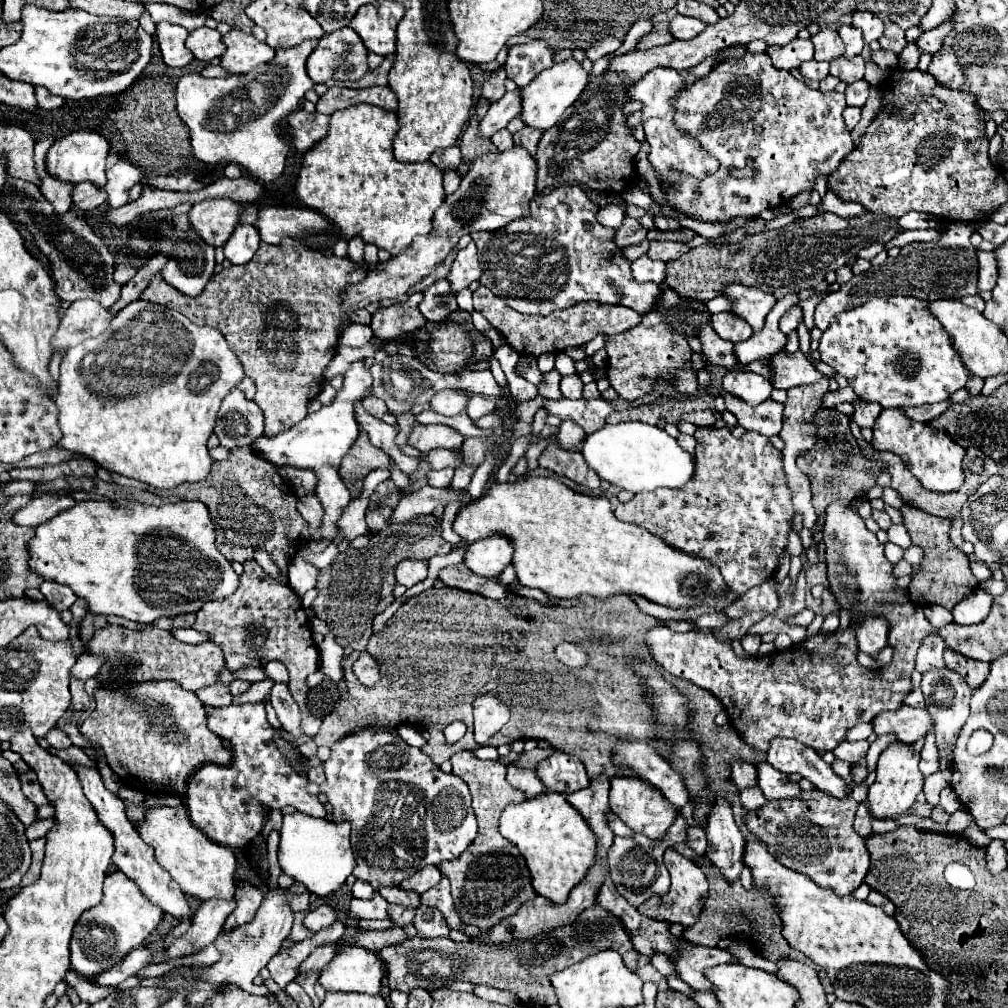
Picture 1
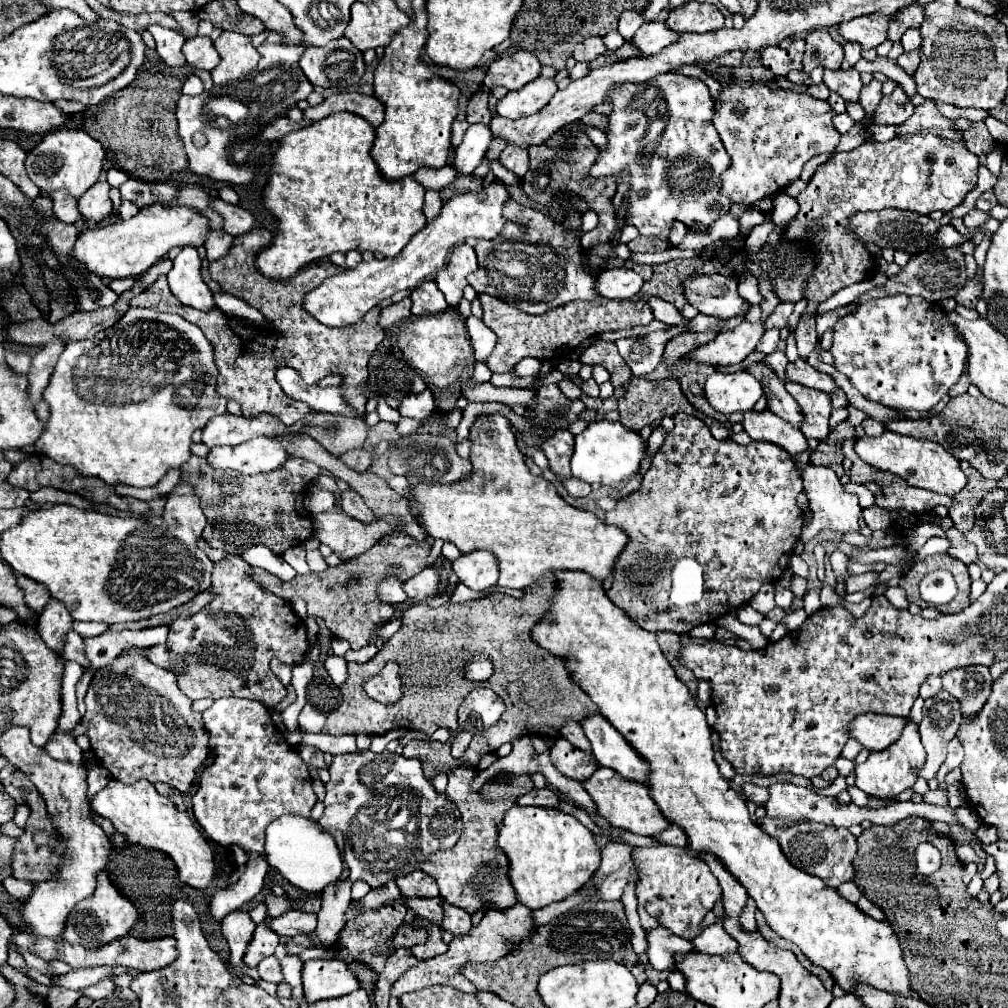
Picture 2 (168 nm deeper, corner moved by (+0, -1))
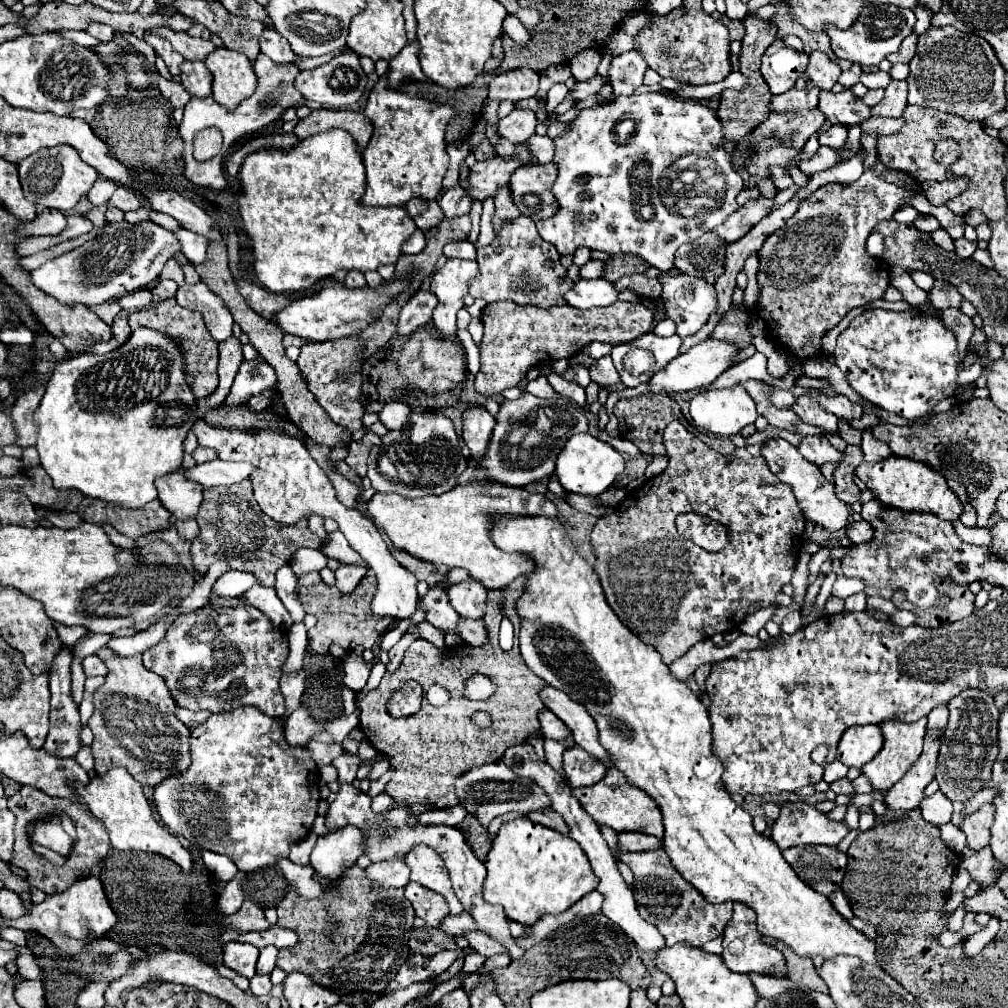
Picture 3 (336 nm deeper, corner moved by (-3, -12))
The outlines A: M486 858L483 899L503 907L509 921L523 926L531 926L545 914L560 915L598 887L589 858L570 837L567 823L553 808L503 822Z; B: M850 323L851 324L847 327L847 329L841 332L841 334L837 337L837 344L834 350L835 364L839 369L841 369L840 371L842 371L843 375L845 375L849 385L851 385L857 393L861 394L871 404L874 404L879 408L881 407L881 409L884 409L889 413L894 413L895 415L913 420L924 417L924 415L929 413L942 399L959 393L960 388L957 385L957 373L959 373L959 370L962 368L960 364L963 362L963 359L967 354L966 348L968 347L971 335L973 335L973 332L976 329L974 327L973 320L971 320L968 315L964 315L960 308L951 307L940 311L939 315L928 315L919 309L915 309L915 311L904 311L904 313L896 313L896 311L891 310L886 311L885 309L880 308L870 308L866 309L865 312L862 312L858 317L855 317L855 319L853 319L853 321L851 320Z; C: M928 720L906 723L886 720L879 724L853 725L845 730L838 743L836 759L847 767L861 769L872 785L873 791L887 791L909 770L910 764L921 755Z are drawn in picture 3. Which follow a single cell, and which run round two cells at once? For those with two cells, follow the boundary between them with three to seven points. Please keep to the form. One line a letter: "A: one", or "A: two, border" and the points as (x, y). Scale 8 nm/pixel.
A: two, border (527, 818), (548, 826), (557, 832), (569, 834)
B: two, border (939, 315), (938, 317), (942, 324), (952, 333), (956, 341), (956, 361), (959, 364)
C: two, border (878, 724), (882, 739), (880, 749), (861, 769)

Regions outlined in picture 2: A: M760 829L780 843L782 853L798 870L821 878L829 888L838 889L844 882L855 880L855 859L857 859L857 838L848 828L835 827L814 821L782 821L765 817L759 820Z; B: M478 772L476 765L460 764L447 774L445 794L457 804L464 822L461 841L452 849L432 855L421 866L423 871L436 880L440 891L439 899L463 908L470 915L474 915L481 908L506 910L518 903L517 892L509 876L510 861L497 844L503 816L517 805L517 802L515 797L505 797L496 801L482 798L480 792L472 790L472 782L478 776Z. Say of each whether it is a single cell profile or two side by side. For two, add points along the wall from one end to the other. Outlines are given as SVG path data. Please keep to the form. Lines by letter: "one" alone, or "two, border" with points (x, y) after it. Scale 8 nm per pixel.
A: one
B: one

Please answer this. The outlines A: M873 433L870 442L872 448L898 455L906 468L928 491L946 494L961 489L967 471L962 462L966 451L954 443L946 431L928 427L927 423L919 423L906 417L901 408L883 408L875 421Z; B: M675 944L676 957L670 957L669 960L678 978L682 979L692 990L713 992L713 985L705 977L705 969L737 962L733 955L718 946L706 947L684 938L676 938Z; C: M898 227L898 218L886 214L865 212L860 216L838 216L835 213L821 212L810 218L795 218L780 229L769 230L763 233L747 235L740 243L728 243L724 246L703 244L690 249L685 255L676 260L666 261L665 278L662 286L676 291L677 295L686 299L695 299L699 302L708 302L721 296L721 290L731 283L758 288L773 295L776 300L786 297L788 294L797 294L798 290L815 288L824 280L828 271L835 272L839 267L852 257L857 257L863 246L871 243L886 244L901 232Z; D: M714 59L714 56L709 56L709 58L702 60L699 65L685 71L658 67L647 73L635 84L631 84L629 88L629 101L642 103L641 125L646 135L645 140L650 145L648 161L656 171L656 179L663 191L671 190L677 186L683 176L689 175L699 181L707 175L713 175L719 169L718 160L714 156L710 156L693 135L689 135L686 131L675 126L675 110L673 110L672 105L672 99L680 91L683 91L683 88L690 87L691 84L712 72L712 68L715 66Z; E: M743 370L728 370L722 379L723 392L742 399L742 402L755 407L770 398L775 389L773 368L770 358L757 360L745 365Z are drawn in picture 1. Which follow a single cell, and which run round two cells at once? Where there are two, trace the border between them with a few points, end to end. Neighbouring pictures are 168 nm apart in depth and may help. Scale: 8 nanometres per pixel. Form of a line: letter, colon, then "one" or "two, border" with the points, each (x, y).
A: one
B: one
C: one
D: one
E: two, border (743, 370), (759, 373), (772, 382)

